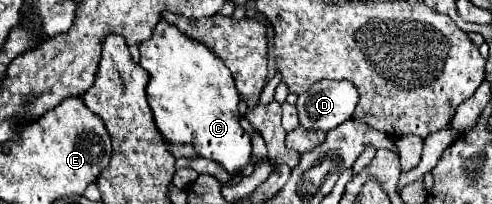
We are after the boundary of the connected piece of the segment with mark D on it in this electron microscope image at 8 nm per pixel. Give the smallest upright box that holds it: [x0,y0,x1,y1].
[296,81,358,131]

